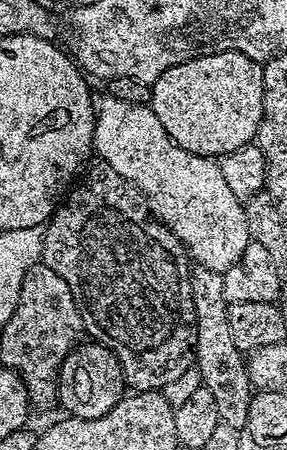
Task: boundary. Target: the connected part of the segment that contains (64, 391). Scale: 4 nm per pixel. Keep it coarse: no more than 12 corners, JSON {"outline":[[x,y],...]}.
{"outline":[[74,346],[57,374],[66,415],[98,418],[121,402],[125,377],[106,346]]}

